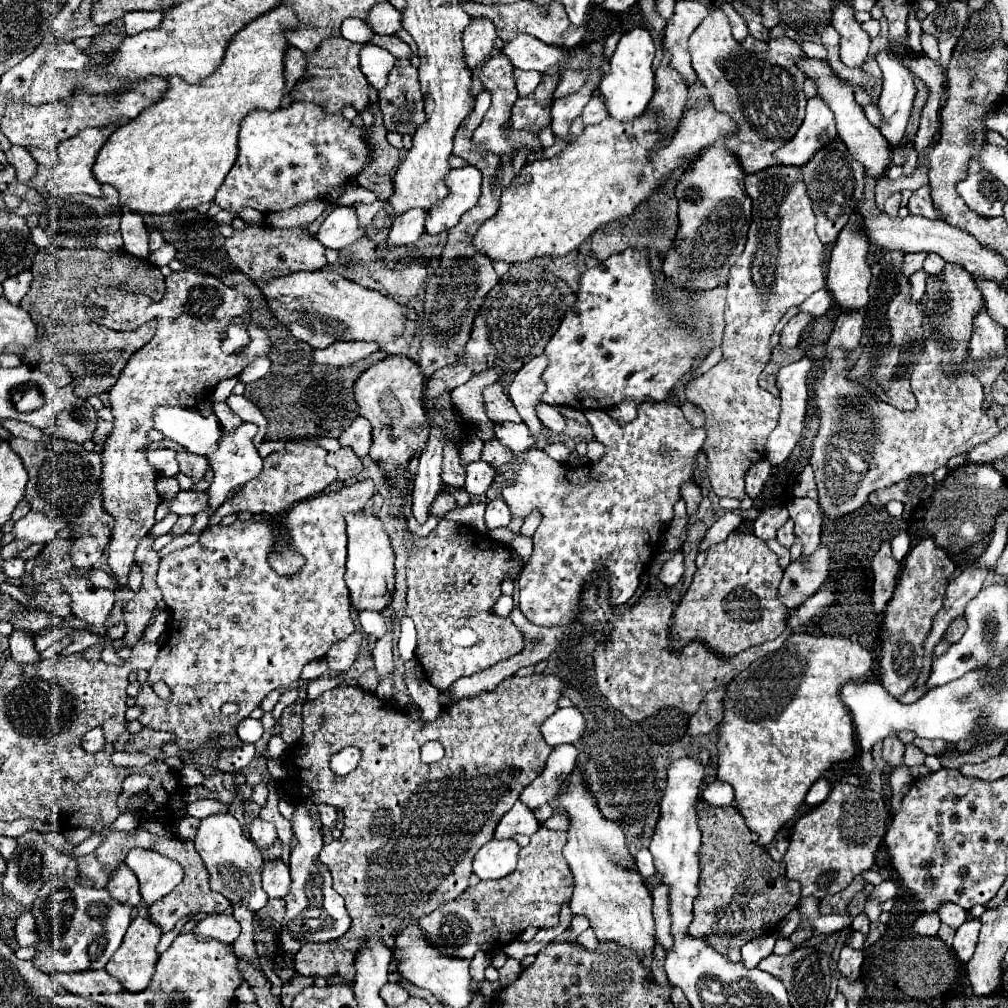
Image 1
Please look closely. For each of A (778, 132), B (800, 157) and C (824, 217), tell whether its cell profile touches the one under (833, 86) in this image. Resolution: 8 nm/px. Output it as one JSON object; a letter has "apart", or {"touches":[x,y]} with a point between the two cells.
{"A":{"touches":[800,68]},"B":{"touches":[832,111]},"C":{"touches":[852,155]}}

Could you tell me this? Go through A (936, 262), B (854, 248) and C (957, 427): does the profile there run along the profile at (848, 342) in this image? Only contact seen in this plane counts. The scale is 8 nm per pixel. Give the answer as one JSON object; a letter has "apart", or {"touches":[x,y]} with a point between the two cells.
{"A":"apart","B":{"touches":[853,311]},"C":{"touches":[840,347]}}

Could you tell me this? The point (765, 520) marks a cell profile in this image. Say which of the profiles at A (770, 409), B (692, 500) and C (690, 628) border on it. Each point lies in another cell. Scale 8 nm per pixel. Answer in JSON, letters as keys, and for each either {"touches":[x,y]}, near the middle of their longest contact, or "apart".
{"A":"apart","B":"apart","C":{"touches":[759,537]}}

